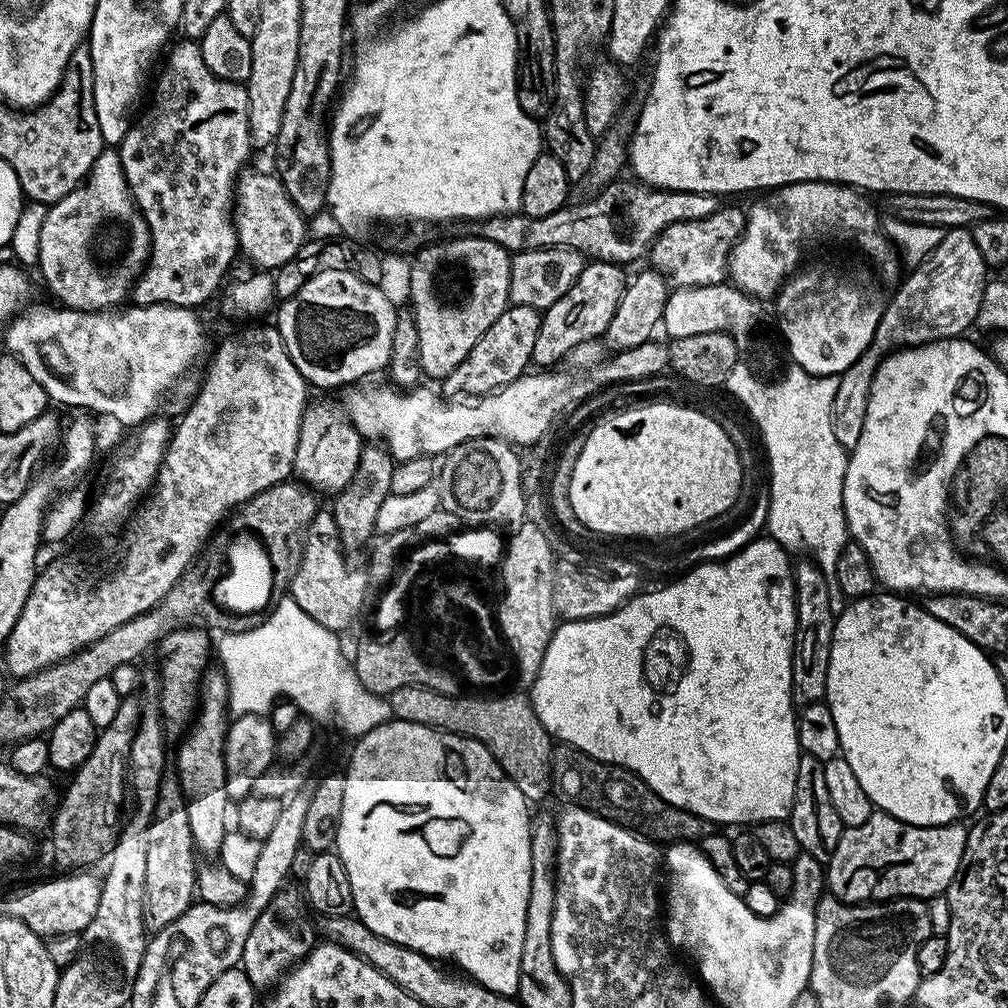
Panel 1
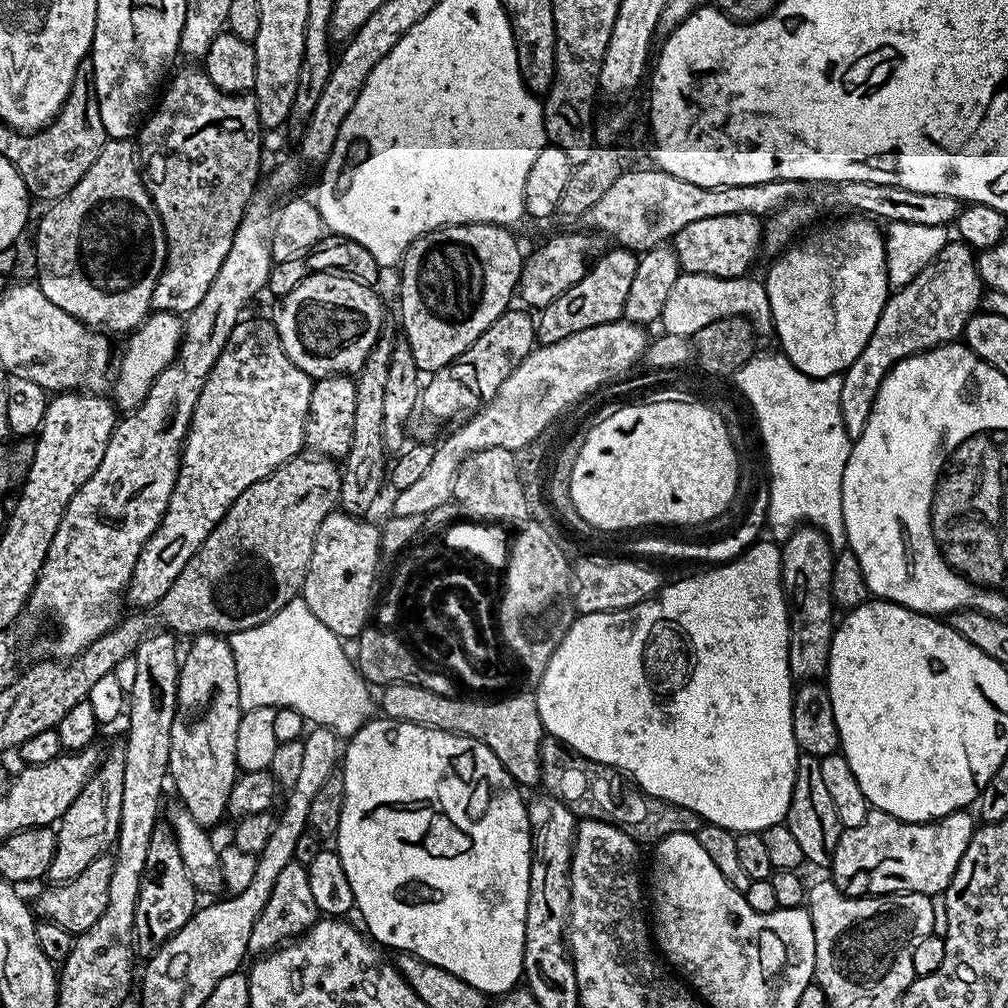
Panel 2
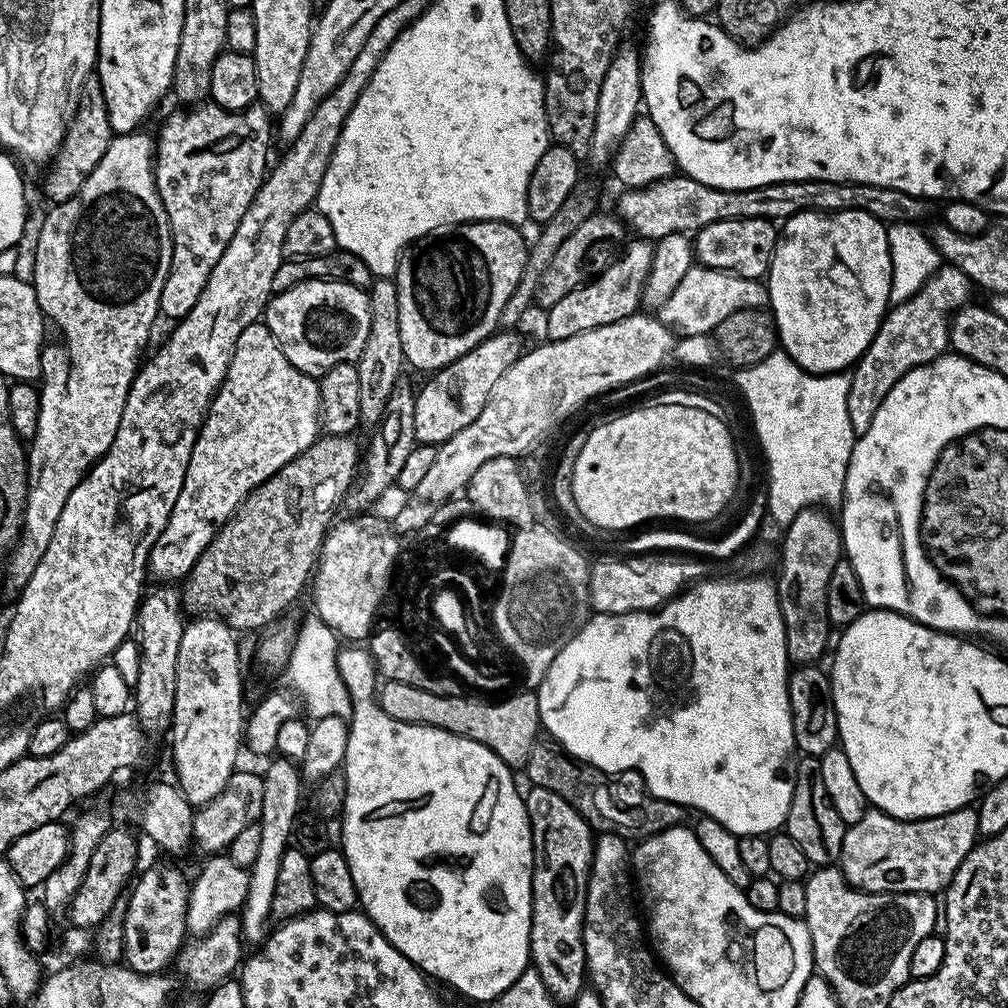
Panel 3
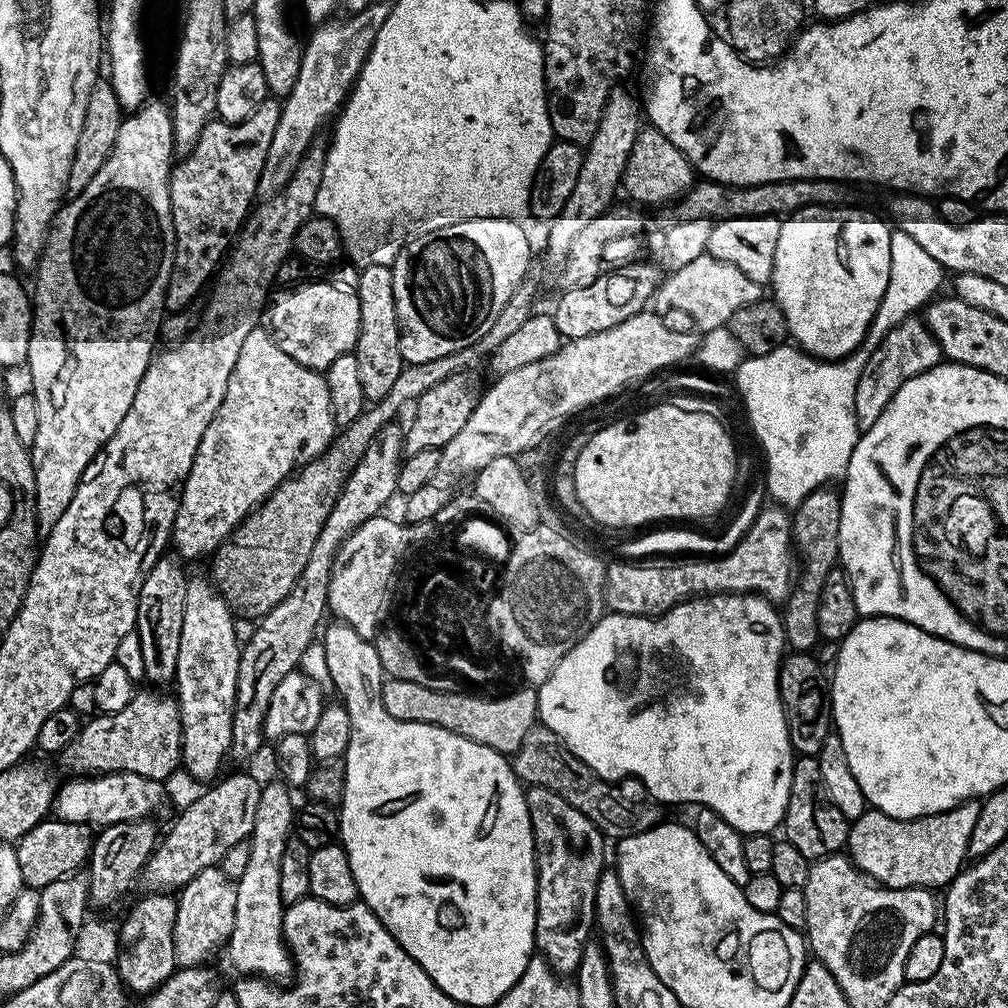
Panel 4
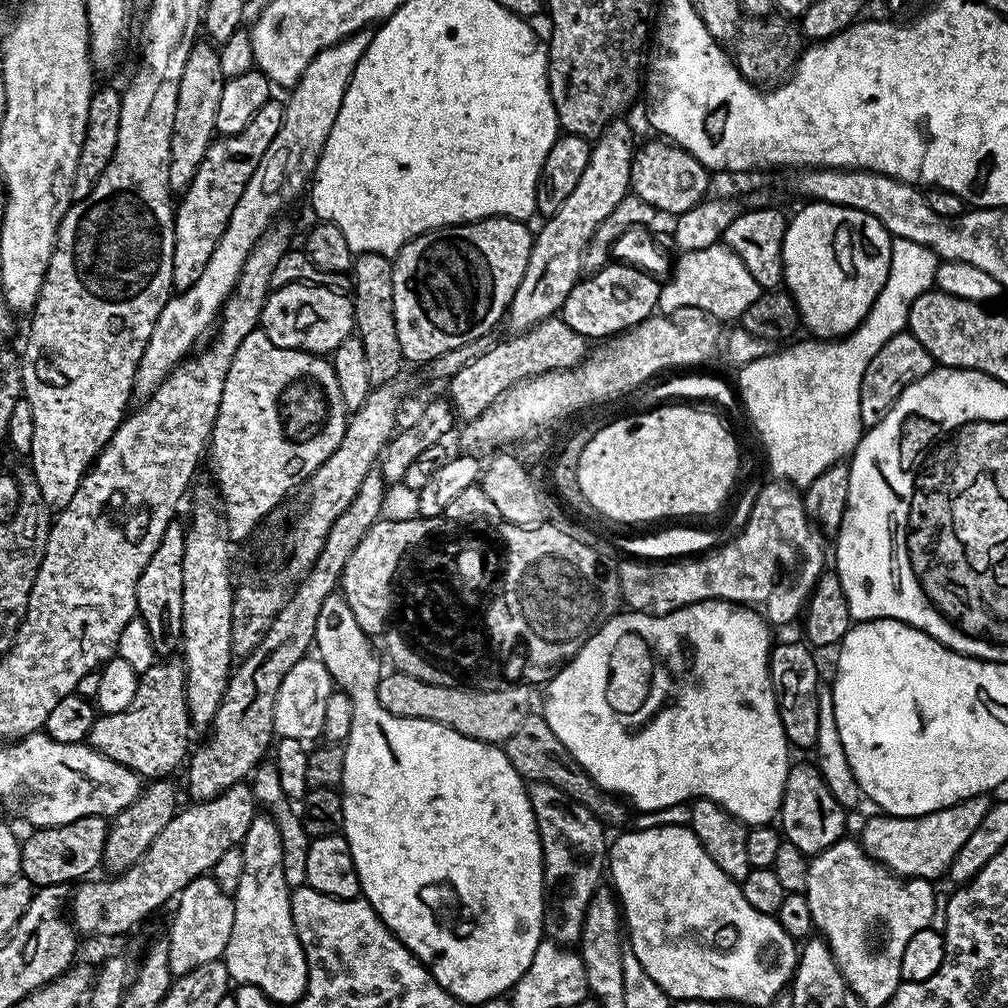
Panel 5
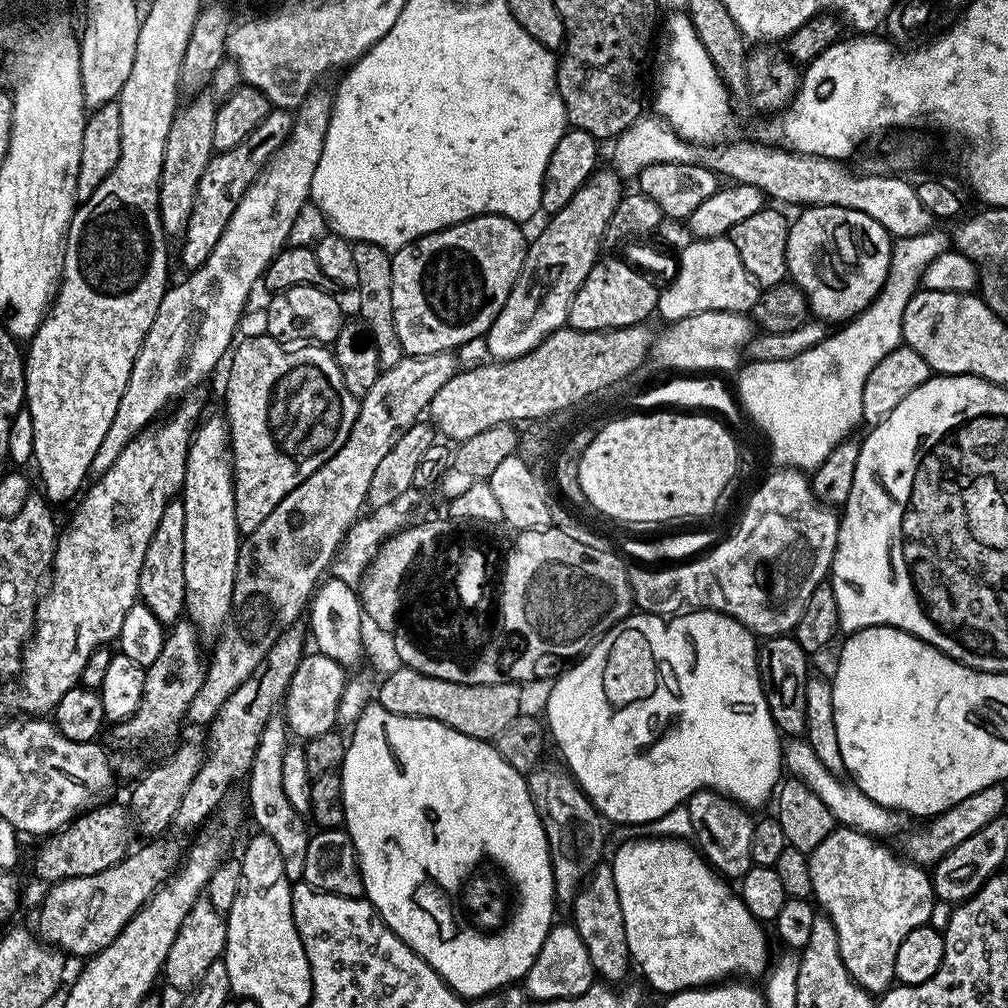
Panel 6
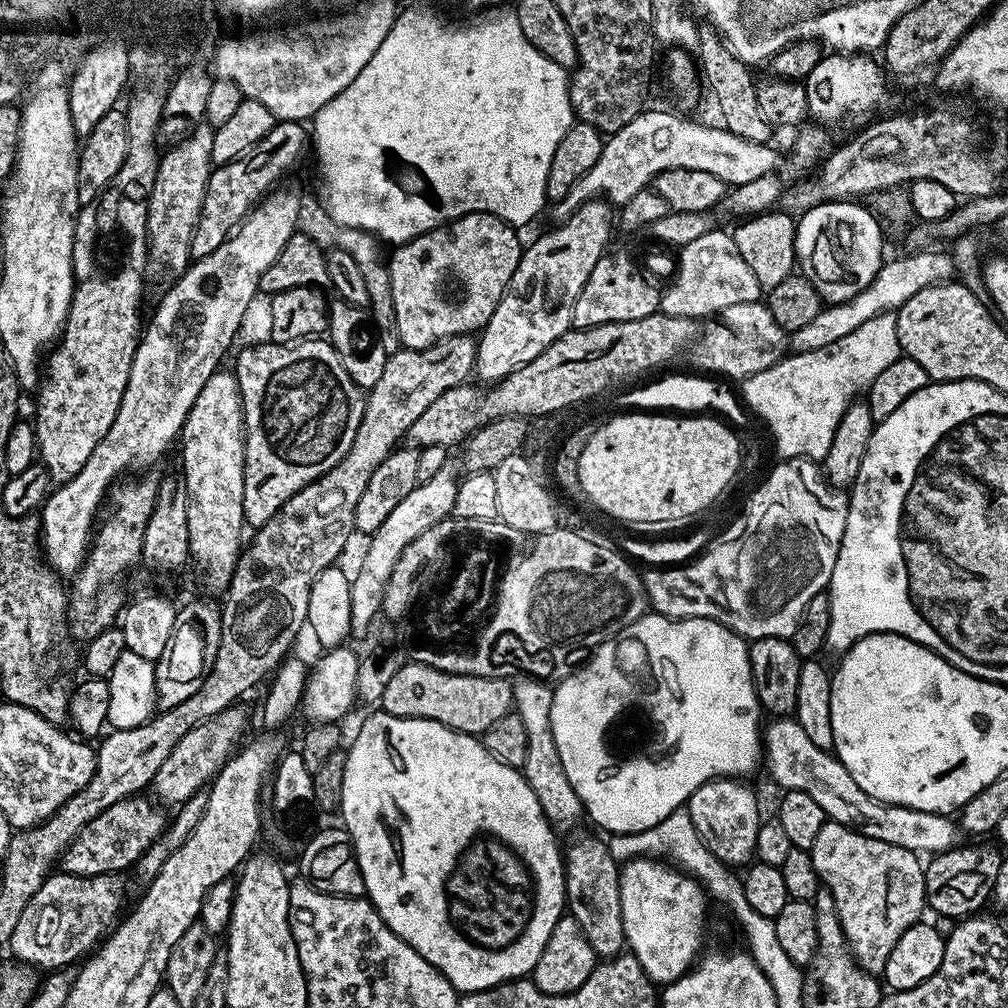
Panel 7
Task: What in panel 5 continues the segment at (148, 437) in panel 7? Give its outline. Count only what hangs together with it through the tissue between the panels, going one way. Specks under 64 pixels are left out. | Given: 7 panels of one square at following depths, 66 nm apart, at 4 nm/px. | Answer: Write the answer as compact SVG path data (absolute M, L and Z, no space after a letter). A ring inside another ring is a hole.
M365 30L347 36L334 46L323 48L310 66L306 66L296 87L291 89L289 96L292 97L284 104L282 126L278 134L274 134L274 142L266 146L266 154L262 154L258 162L258 170L250 174L250 182L246 182L242 198L238 198L238 206L234 206L234 214L230 214L230 222L214 254L210 254L210 262L206 262L206 270L202 270L198 282L194 282L190 290L169 296L166 306L162 306L162 314L158 314L158 322L154 322L150 342L146 342L142 362L138 362L138 370L134 374L132 394L137 401L143 402L152 396L172 370L189 359L190 353L197 347L195 344L213 331L220 309L228 301L228 295L236 289L250 250L254 250L264 233L273 227L277 219L275 216L287 204L294 203L303 192L305 195L310 181L315 177L326 138L330 138L330 130L334 130L338 110L342 110L342 98L356 63L368 49L370 41L372 32Z

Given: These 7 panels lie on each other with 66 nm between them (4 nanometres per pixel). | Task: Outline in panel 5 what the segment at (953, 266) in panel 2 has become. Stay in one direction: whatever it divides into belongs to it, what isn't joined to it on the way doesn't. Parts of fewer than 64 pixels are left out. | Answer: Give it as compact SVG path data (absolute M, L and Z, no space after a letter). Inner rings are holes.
M905 330L899 332L894 338L890 338L890 342L886 342L886 346L882 346L878 354L874 354L870 366L866 366L866 374L862 374L860 397L858 398L861 425L865 429L878 426L878 422L886 418L890 406L894 406L902 390L906 390L906 386L910 386L918 378L930 374L933 367L934 361L926 350L926 346L922 346L922 342L918 342L918 338L914 338L911 332Z

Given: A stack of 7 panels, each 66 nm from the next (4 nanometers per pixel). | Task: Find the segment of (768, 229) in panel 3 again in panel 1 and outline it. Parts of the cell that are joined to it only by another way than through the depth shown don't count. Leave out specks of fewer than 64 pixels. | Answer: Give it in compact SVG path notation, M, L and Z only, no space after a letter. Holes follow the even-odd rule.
M721 206L714 214L706 214L706 218L687 220L686 222L674 222L674 226L666 226L658 234L658 238L652 243L650 257L652 256L651 267L660 272L673 289L693 288L694 286L714 286L725 283L729 279L728 259L739 242L740 236L744 233L744 222L746 219L745 209L727 208Z

